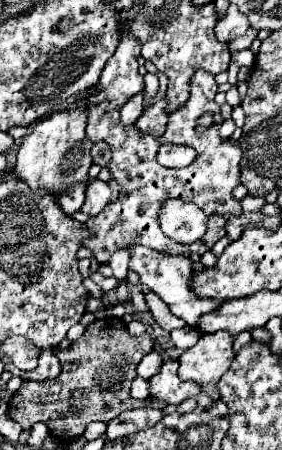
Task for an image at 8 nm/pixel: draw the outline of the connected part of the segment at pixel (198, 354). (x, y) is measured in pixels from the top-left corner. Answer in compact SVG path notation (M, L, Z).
M216 331L202 335L198 343L182 353L178 375L182 381L194 381L212 399L220 399L216 383L228 371L234 359L232 335L228 331Z

